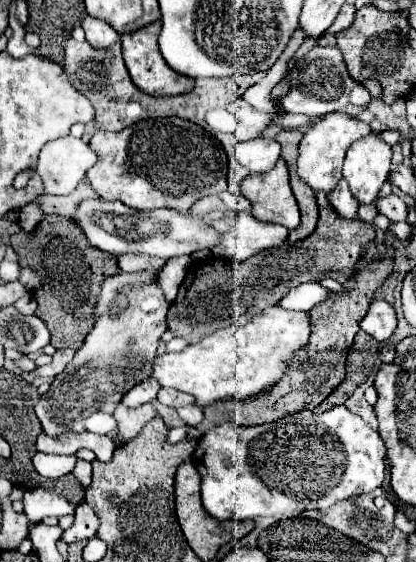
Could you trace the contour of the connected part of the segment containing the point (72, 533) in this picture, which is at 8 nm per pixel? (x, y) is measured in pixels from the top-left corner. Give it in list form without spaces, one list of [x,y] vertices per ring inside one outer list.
[[[81,503],[75,513],[75,523],[63,533],[61,541],[71,545],[81,539],[91,539],[93,533],[97,531],[97,525],[99,525],[99,521],[97,521],[97,515],[93,513],[93,509],[89,509],[89,505]]]

